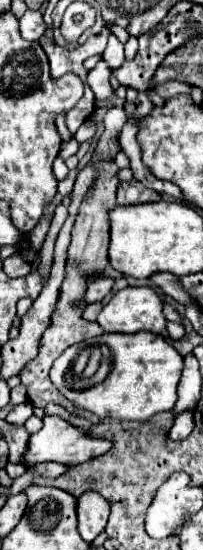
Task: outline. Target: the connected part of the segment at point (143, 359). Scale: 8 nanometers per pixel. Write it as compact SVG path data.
M138 331L132 335L100 335L96 343L108 347L112 355L112 369L108 377L100 383L94 383L94 375L86 377L78 373L78 347L68 347L52 365L50 379L54 387L70 399L78 409L86 409L100 419L110 417L116 421L148 421L156 413L168 411L176 403L176 387L184 367L178 351L156 333Z

